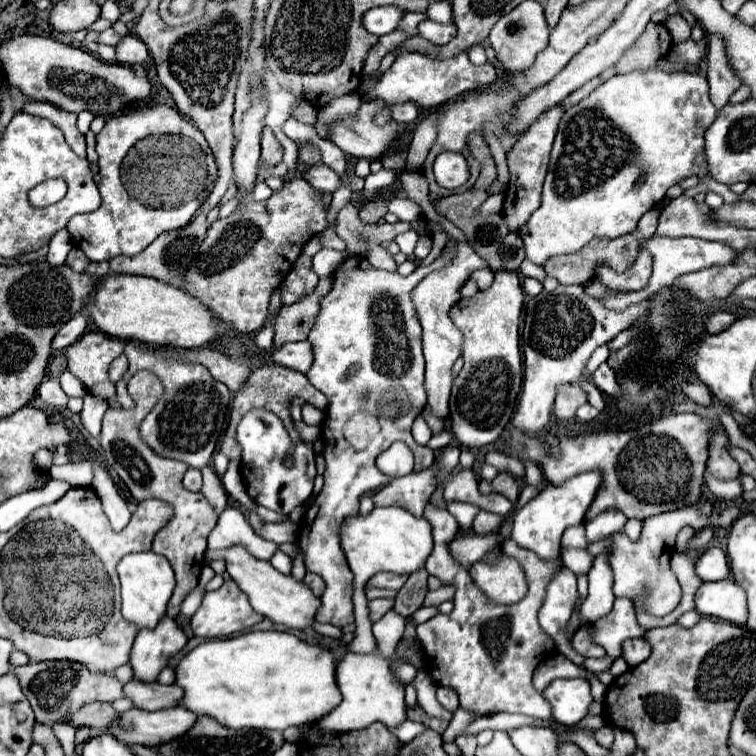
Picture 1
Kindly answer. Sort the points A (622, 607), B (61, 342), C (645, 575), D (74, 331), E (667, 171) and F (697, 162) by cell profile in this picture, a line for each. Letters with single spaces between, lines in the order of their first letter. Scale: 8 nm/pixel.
A
B D
C
E F

